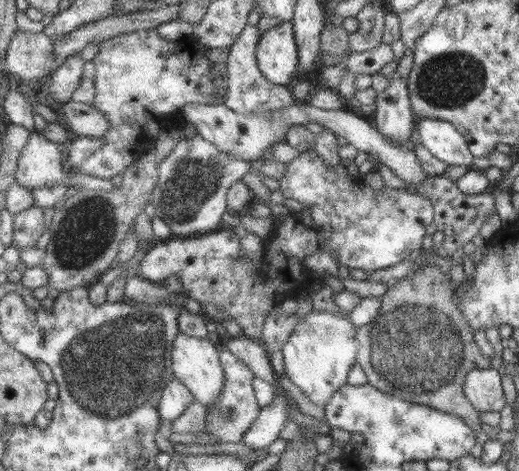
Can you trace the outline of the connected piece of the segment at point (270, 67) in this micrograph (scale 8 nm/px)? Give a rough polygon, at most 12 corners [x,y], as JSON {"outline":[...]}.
{"outline":[[293,20],[265,31],[257,56],[269,81],[299,79]]}

